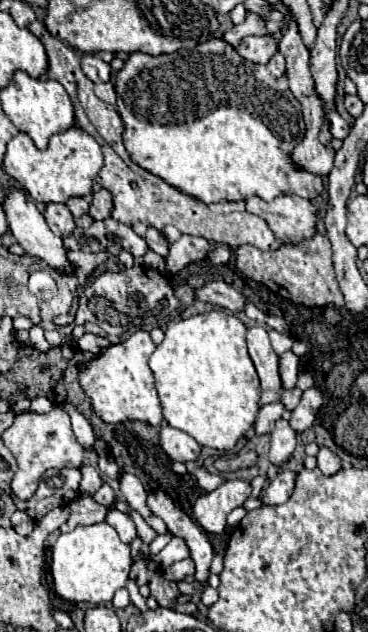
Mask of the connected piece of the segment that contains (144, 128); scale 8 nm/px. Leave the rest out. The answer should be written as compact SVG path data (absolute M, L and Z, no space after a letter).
M212 38L206 40L202 44L198 44L196 48L182 48L178 52L172 54L162 54L162 56L150 56L144 52L132 52L130 58L126 60L124 68L118 72L116 76L116 104L118 104L118 112L120 116L124 116L124 144L128 144L128 152L132 156L132 160L142 166L144 170L160 176L162 180L166 180L168 184L172 184L174 188L206 202L236 202L236 200L248 200L252 196L258 196L266 202L274 200L276 196L282 194L296 194L300 198L308 198L314 200L318 194L322 194L324 190L324 180L322 176L314 176L310 172L304 172L300 166L296 166L292 162L292 150L300 144L300 140L304 138L306 126L302 120L302 106L300 102L294 98L294 94L288 88L288 80L286 80L286 66L284 66L284 56L280 52L276 52L272 56L272 60L264 66L258 64L248 64L248 60L244 60L228 42L224 42L222 38Z

